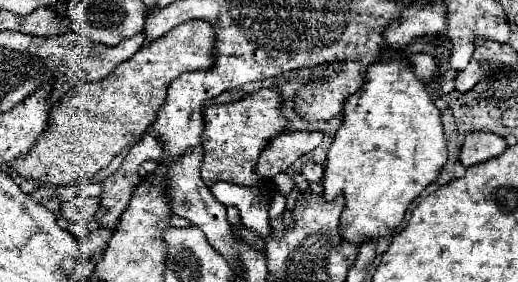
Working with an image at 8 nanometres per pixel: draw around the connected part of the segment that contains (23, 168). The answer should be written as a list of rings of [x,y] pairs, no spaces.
[[[186,21],[166,37],[144,45],[132,59],[122,63],[110,79],[102,79],[102,83],[80,83],[70,99],[62,99],[62,103],[48,113],[48,127],[34,145],[30,157],[18,159],[18,173],[40,183],[66,185],[70,183],[70,167],[74,167],[78,169],[76,181],[90,181],[100,171],[98,165],[110,165],[118,153],[152,129],[152,123],[166,101],[168,85],[176,77],[186,71],[210,69],[214,65],[214,39],[216,29],[208,21]]]

